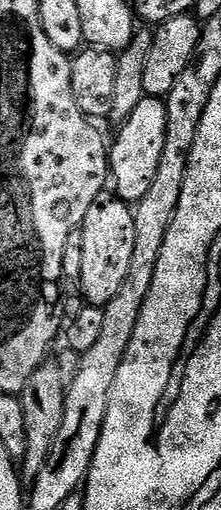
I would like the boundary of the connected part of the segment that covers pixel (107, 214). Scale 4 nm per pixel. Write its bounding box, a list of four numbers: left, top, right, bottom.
[80,193,136,308]

